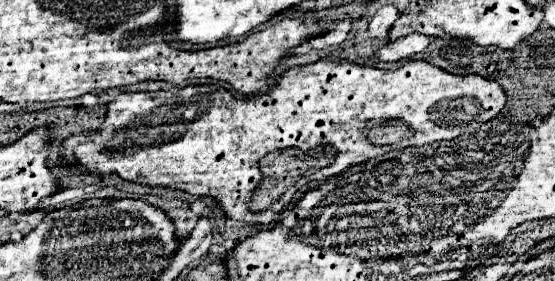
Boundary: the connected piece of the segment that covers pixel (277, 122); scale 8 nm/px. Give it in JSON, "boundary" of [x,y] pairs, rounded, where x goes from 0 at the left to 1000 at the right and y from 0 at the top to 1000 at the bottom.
{"boundary":[[[575,214],[568,221],[568,242],[564,228],[550,235],[550,270],[528,270],[528,285],[499,285],[495,306],[477,327],[477,335],[463,335],[459,349],[423,349],[416,327],[402,320],[402,313],[380,313],[380,306],[333,306],[330,320],[323,327],[229,327],[229,335],[218,335],[207,363],[200,363],[193,377],[193,413],[186,427],[186,441],[171,463],[146,463],[146,470],[135,470],[128,477],[124,491],[114,498],[114,520],[106,534],[106,584],[110,591],[132,591],[132,569],[135,584],[150,591],[150,612],[157,619],[178,619],[178,626],[189,626],[189,619],[211,619],[218,626],[222,641],[232,641],[232,648],[250,648],[250,655],[261,655],[261,662],[297,662],[297,669],[315,669],[315,676],[330,676],[337,690],[348,690],[348,698],[380,698],[387,705],[387,719],[395,726],[395,740],[402,747],[402,762],[409,776],[420,776],[420,783],[431,783],[431,790],[441,790],[441,797],[488,797],[499,783],[499,762],[517,747],[521,719],[524,712],[499,712],[492,726],[492,740],[477,747],[477,754],[467,754],[467,762],[456,762],[449,747],[449,719],[452,719],[452,698],[456,698],[456,676],[463,662],[463,584],[467,569],[492,541],[492,534],[514,534],[514,527],[542,527],[550,541],[571,527],[571,520],[604,520],[607,527],[607,562],[611,562],[611,612],[618,612],[622,598],[629,591],[640,591],[640,584],[650,584],[650,577],[661,577],[665,562],[676,562],[683,541],[690,541],[690,520],[676,520],[668,505],[661,505],[661,470],[683,441],[694,441],[697,427],[723,427],[730,434],[741,463],[744,463],[744,484],[737,491],[737,520],[762,520],[762,512],[777,512],[780,491],[798,491],[798,498],[816,498],[831,477],[838,477],[841,463],[849,463],[859,441],[870,441],[870,434],[881,434],[888,427],[903,384],[910,377],[910,327],[903,320],[903,306],[892,292],[892,285],[877,285],[870,270],[859,270],[859,263],[849,263],[849,270],[816,270],[802,249],[791,249],[787,235],[777,235],[773,221],[762,221],[762,214],[737,214],[730,235],[723,235],[719,249],[686,249],[686,242],[668,242],[668,235],[647,235],[647,228],[632,228],[632,221],[596,221],[596,214]]]}

